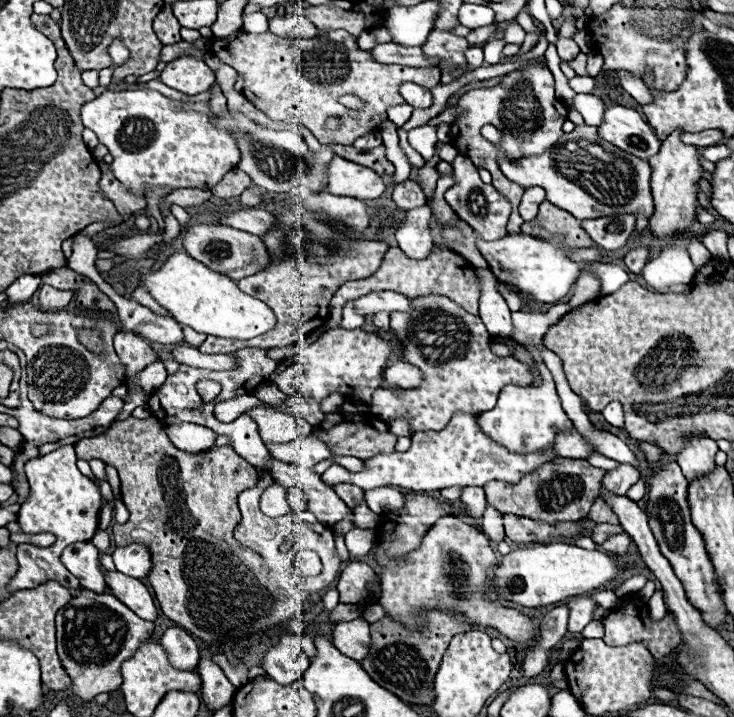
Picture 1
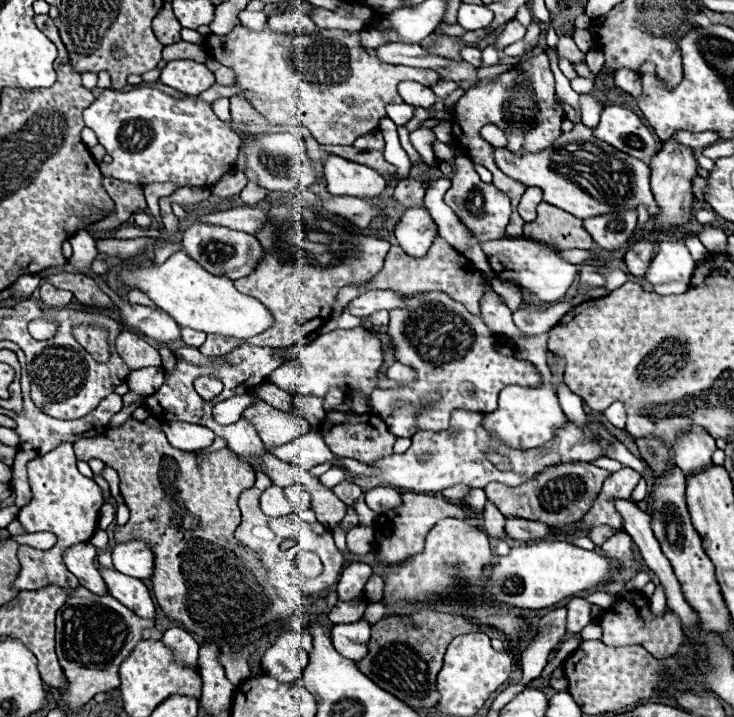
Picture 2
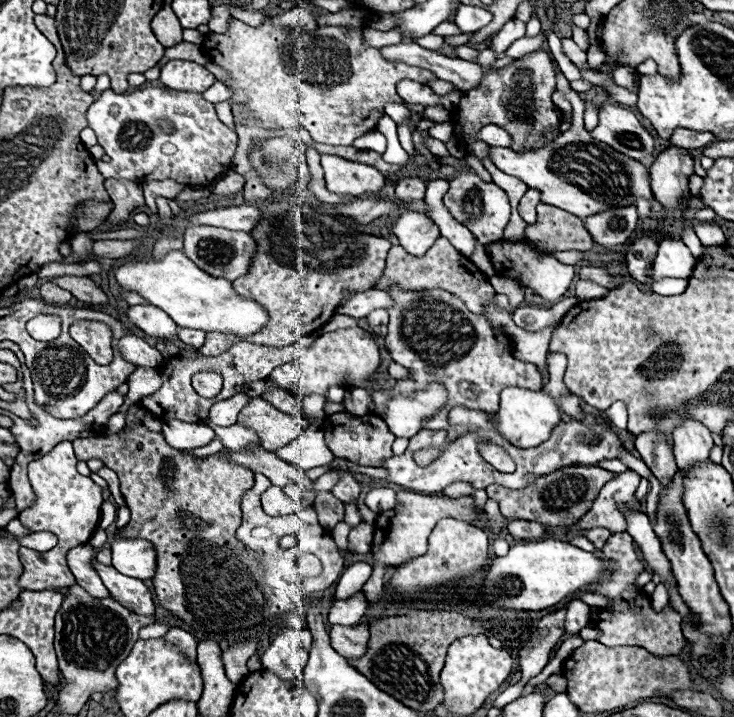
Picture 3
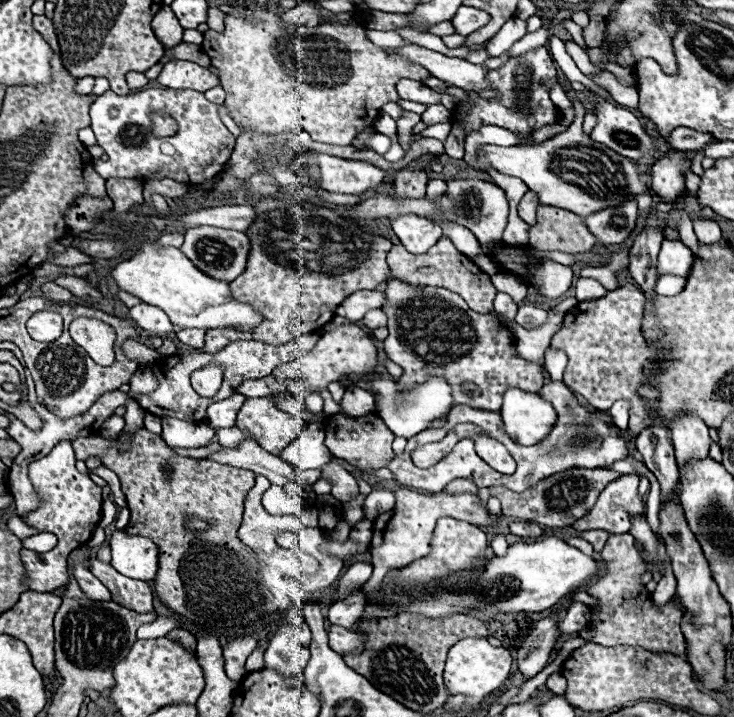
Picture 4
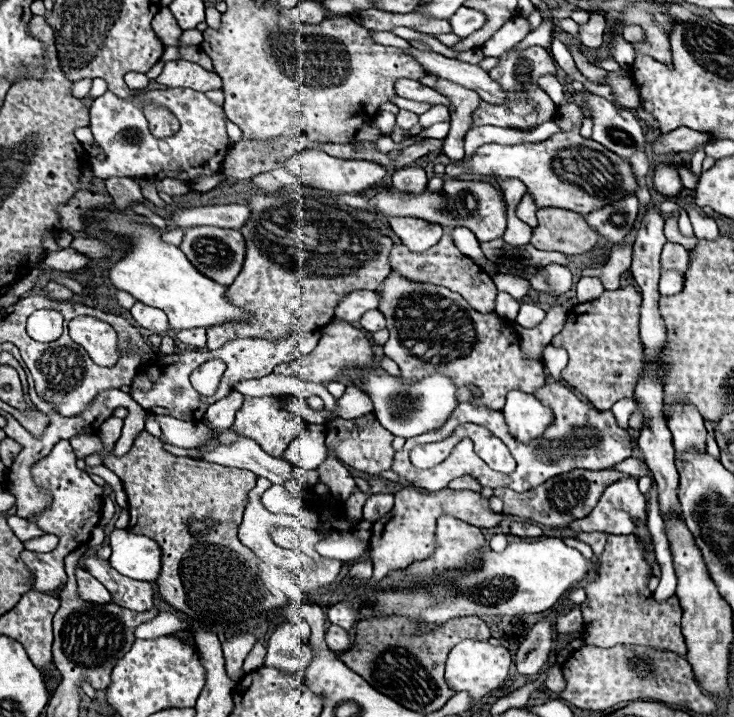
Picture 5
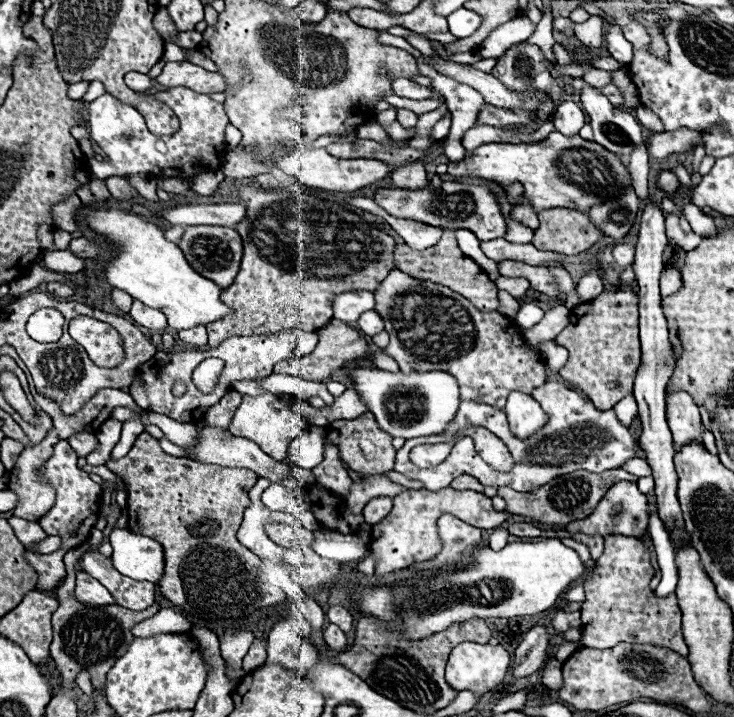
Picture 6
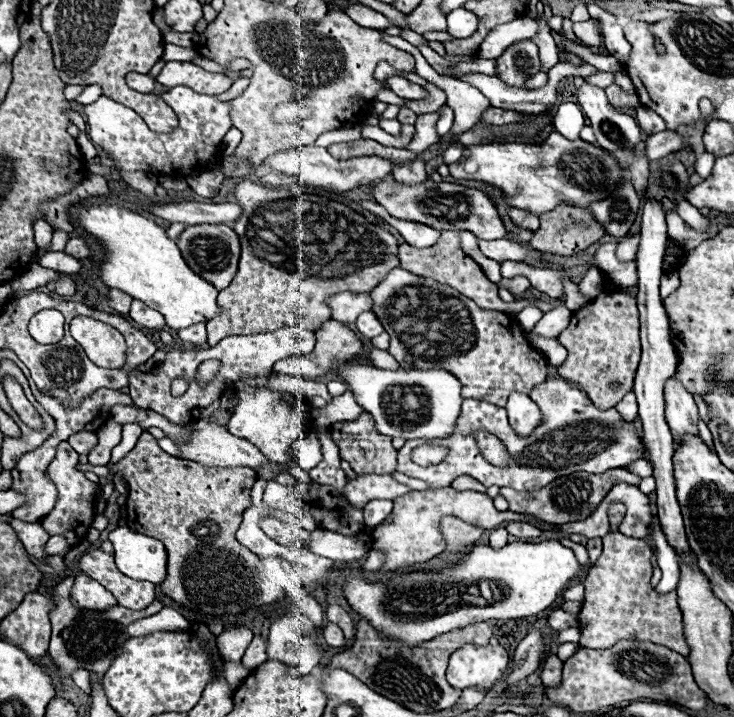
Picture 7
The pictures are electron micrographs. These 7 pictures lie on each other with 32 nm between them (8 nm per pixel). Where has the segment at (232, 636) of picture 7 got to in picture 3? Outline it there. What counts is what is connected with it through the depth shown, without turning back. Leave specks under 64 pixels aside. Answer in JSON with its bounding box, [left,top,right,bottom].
[224,640,256,684]

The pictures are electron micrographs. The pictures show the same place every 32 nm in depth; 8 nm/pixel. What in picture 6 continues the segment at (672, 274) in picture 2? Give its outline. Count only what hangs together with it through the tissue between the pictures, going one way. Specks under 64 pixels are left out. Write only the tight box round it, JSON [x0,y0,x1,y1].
[664,244,686,270]

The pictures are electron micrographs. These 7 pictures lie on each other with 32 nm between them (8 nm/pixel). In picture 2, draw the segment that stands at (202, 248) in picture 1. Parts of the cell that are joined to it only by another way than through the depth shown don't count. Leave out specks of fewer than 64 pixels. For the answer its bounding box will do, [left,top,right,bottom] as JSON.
[184,224,262,280]

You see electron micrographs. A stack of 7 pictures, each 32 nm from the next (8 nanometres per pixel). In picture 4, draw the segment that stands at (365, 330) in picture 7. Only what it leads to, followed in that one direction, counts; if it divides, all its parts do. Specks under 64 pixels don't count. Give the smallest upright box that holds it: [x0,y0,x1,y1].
[362,310,386,330]

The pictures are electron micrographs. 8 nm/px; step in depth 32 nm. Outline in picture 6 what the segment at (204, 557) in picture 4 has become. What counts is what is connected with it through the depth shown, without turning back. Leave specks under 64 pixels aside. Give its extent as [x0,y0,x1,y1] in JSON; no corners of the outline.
[68,432,278,622]

